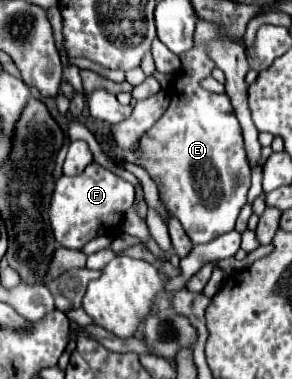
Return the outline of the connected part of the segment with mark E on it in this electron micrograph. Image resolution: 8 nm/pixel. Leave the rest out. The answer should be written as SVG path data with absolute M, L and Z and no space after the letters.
M197 21L195 45L181 55L183 69L173 83L167 111L141 135L139 147L125 155L127 163L139 165L151 175L163 205L179 219L193 245L209 243L215 237L233 231L251 185L251 167L241 141L241 125L233 113L229 97L225 93L205 91L199 85L199 81L215 69L215 63L205 49L205 43L215 37L227 39L219 33L217 25Z

